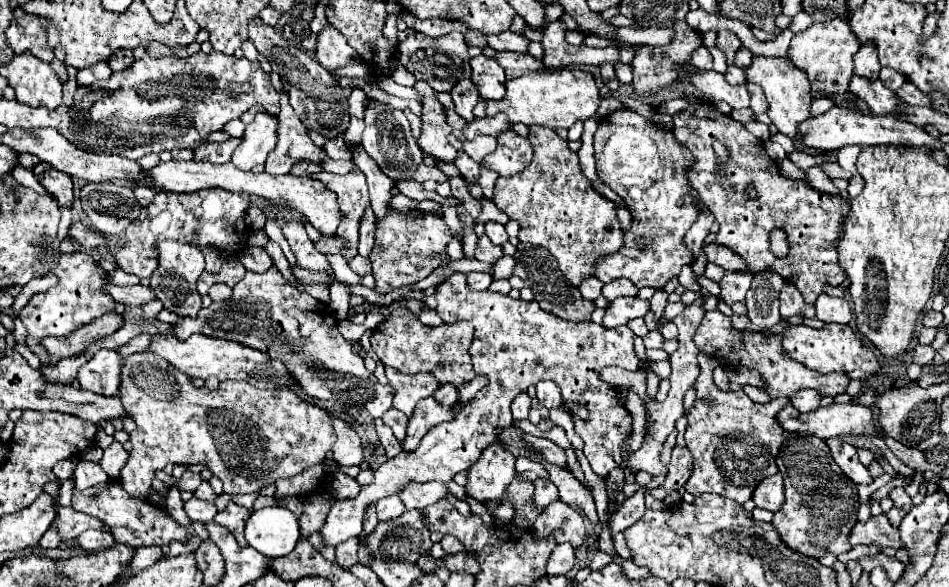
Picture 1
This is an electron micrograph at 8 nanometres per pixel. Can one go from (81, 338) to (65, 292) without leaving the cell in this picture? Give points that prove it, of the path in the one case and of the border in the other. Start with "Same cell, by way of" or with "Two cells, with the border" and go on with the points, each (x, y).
Two cells, with the border (52, 337), (66, 340), (68, 337), (71, 337), (71, 334), (80, 330), (81, 326), (86, 326), (89, 322), (94, 322), (97, 318), (103, 316)

